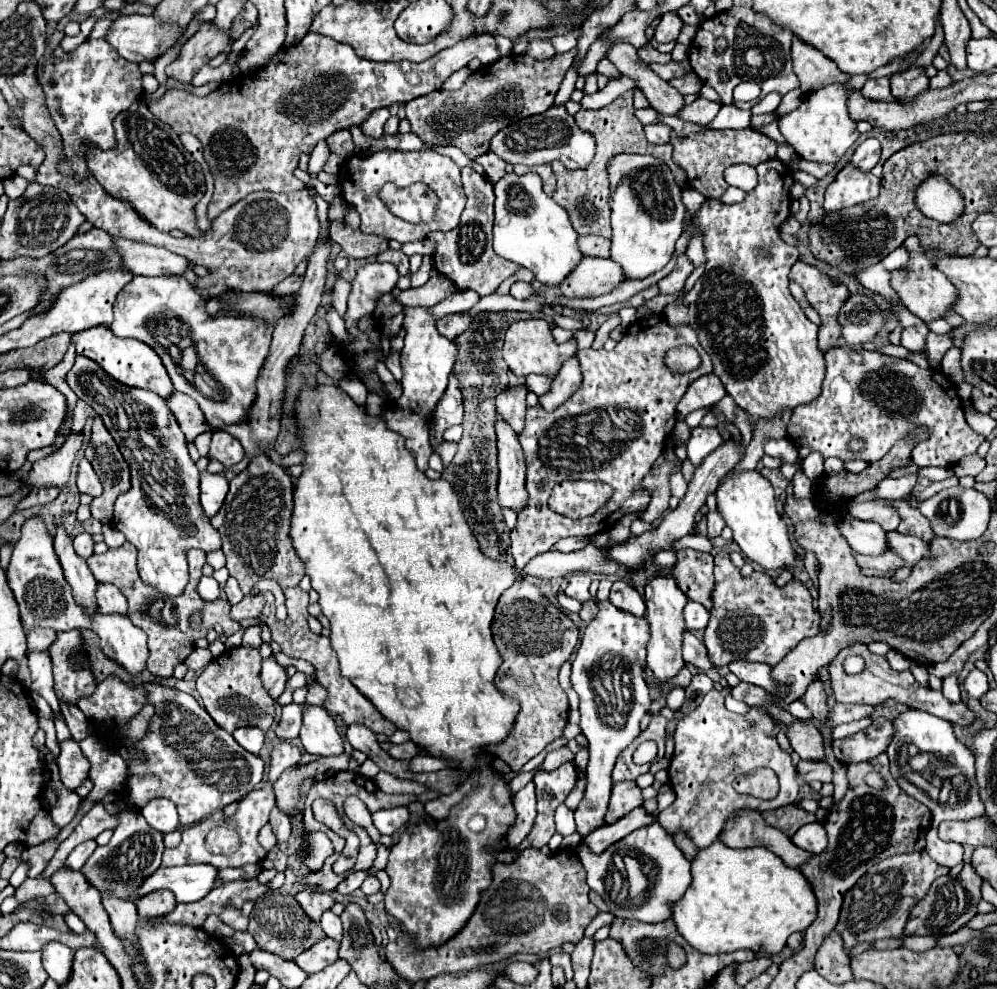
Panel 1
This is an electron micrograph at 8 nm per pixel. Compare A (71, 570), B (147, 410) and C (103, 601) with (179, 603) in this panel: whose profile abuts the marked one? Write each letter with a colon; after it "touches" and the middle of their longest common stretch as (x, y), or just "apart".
A: touches (91, 571)
B: touches (153, 586)
C: touches (118, 590)

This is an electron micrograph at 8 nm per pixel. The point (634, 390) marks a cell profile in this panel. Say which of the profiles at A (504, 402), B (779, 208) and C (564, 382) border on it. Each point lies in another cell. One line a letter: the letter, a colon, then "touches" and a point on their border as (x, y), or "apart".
A: touches (524, 421)
B: touches (696, 336)
C: touches (572, 393)

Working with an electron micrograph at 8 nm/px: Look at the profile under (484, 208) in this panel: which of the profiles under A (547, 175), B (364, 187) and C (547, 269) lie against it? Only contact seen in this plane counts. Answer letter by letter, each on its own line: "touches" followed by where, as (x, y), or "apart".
A: apart
B: touches (462, 211)
C: touches (493, 236)

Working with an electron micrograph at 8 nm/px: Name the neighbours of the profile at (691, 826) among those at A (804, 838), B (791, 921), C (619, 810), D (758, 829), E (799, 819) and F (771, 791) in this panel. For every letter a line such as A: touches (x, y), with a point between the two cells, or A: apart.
A: apart
B: touches (708, 845)
C: apart
D: touches (734, 817)
E: touches (778, 807)
F: touches (755, 796)

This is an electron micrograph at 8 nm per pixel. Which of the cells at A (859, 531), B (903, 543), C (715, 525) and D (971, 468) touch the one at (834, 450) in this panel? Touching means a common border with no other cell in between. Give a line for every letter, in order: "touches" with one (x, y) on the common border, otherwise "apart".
A: apart
B: apart
C: apart
D: touches (962, 458)

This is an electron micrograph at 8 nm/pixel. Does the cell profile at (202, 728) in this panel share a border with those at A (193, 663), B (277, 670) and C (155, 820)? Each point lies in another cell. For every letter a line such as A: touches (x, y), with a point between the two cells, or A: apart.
A: apart
B: apart
C: touches (168, 800)

